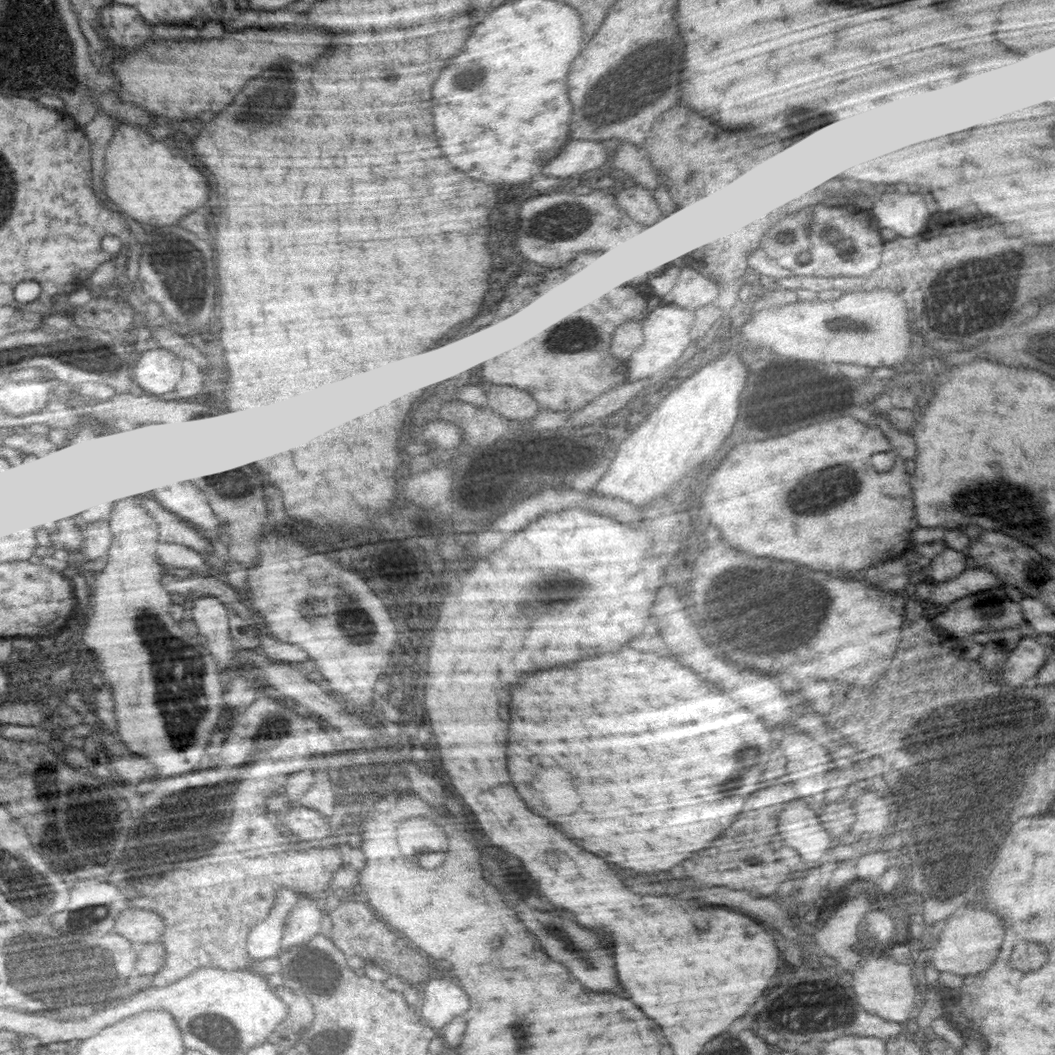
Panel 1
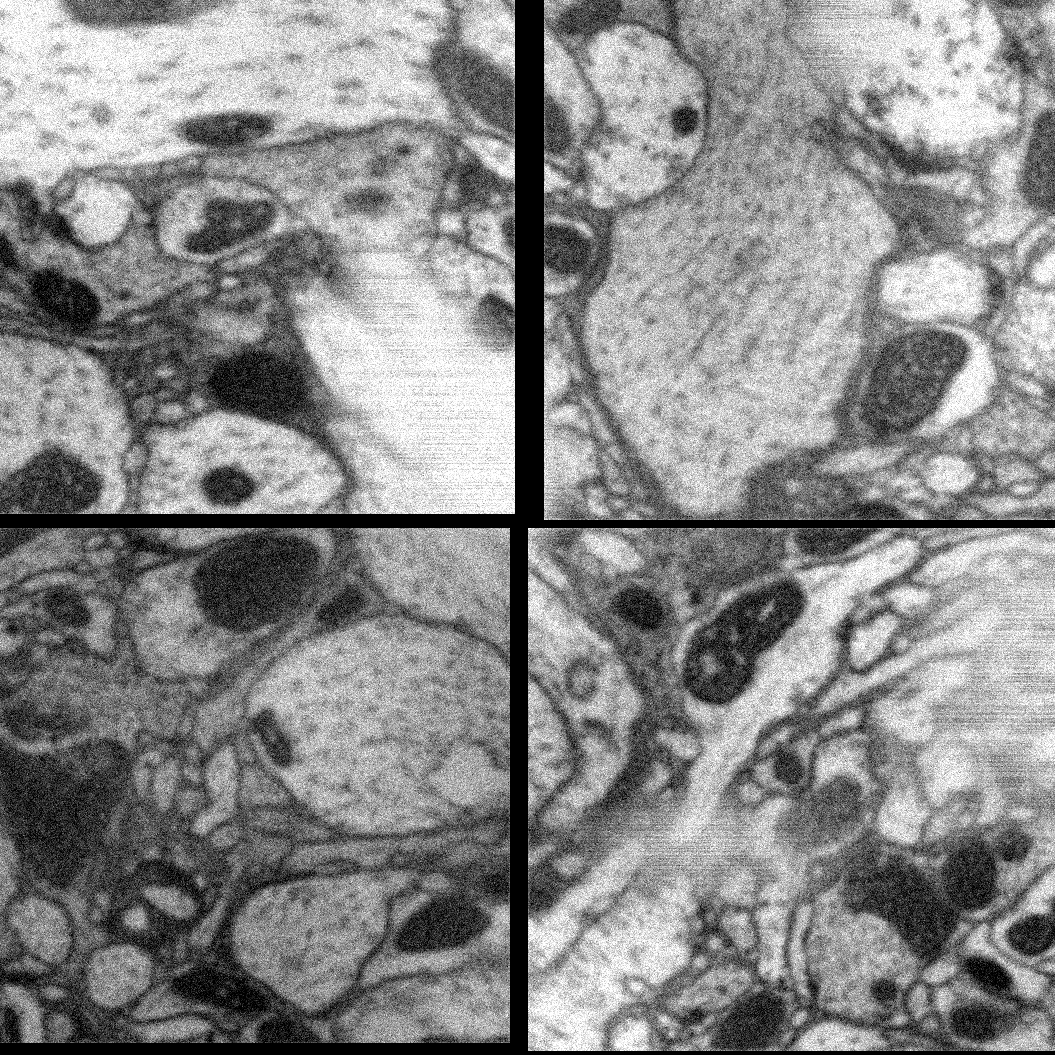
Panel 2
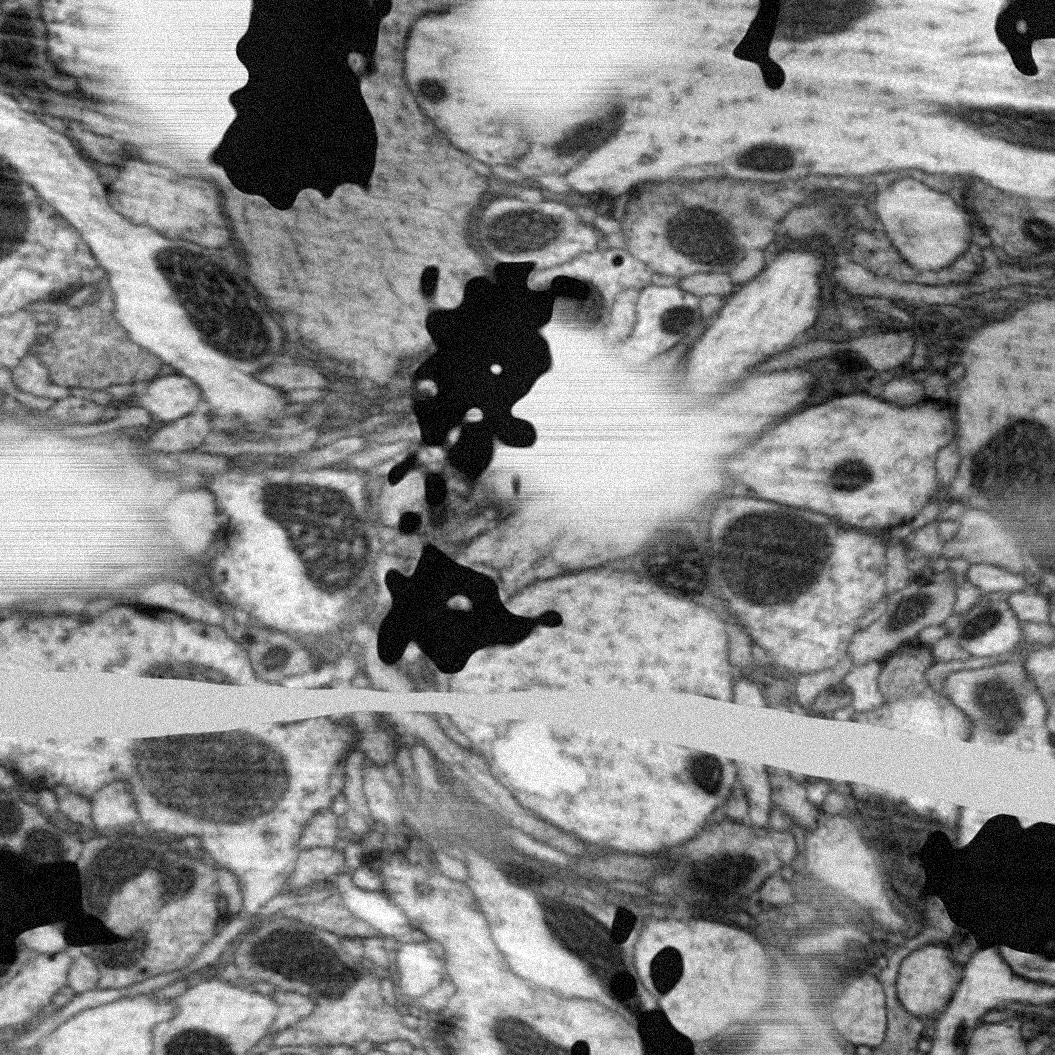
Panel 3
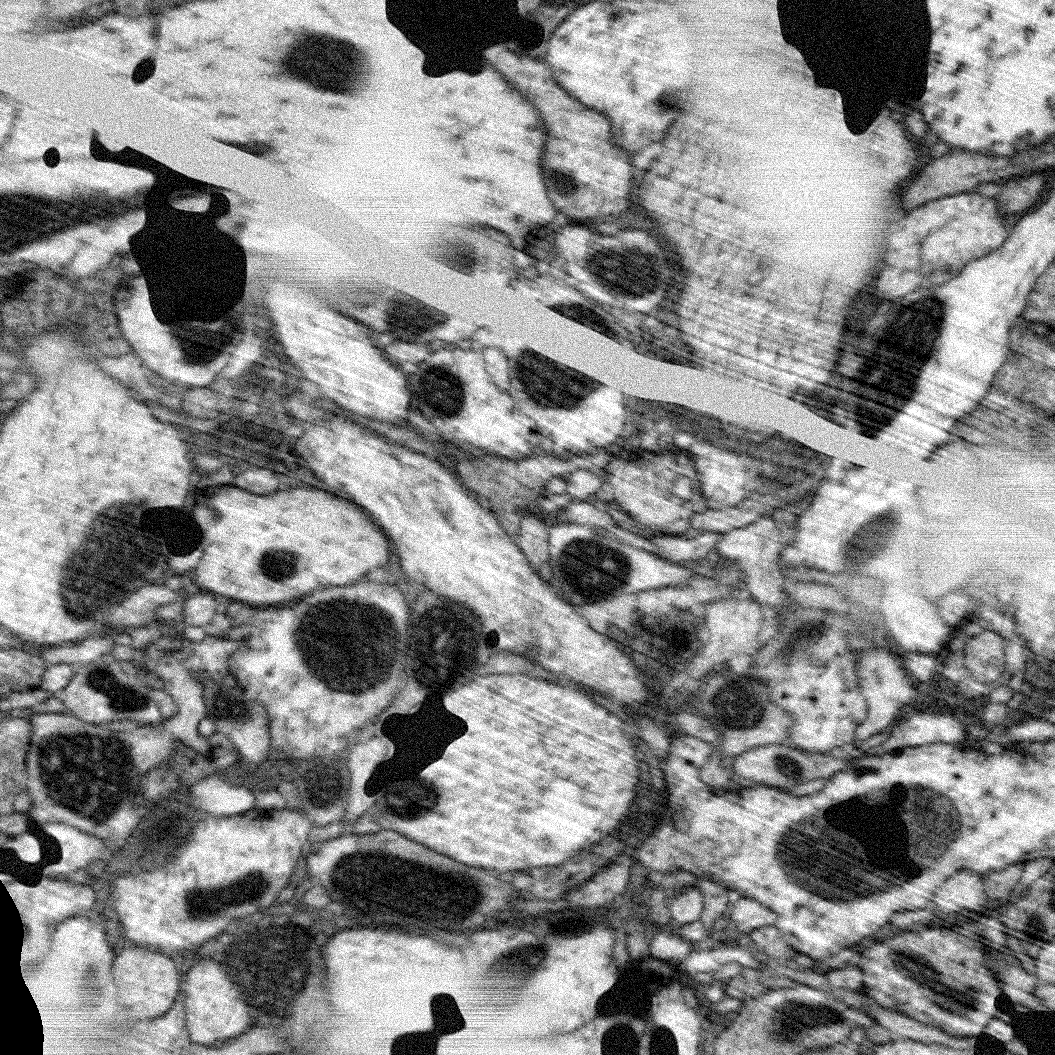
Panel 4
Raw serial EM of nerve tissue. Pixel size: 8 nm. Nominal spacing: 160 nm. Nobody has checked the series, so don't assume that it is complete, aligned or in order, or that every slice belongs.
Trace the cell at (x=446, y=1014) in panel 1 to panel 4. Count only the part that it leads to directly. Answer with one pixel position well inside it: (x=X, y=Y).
(x=677, y=1027)

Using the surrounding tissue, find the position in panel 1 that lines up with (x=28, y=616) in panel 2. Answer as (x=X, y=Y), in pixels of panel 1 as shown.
(x=1010, y=629)

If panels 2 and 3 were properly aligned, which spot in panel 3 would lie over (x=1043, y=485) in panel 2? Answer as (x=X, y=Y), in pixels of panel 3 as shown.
(x=72, y=398)

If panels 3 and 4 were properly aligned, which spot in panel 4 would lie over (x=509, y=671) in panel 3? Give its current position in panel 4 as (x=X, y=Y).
(x=579, y=768)

